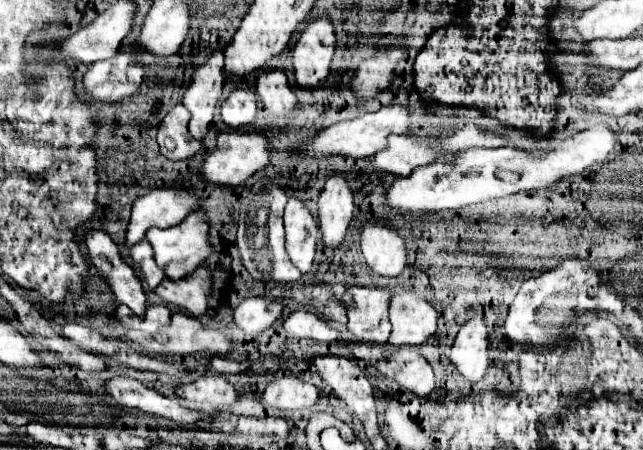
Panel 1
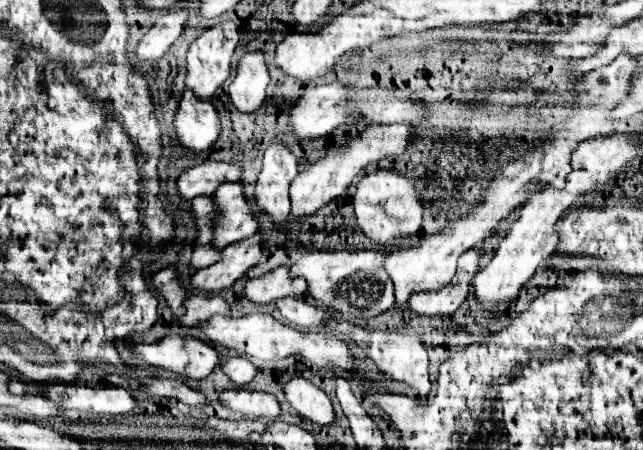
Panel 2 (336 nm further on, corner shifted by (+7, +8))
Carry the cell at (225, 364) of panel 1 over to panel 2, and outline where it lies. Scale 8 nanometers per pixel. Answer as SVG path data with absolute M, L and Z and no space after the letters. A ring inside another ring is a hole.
M228 358L220 368L237 386L247 386L258 372L258 368L246 358Z

